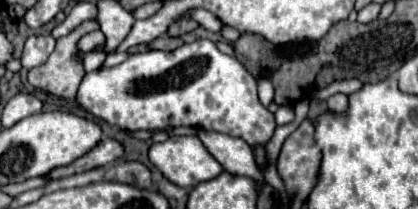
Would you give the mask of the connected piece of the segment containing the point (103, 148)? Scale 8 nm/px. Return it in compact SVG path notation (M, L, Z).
M100 140L90 152L86 152L84 156L80 156L78 160L74 160L68 166L52 170L48 176L50 178L62 178L62 176L72 176L72 174L78 174L78 172L86 172L86 170L92 170L96 166L104 166L108 162L114 162L122 154L124 154L124 148L116 140Z

